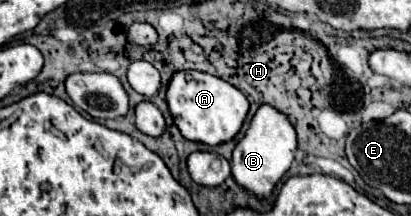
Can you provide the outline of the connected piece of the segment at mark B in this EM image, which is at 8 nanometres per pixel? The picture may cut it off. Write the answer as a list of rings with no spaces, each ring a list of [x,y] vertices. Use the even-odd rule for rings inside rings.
[[[261,104],[245,132],[245,136],[237,142],[231,160],[231,174],[237,184],[255,196],[267,196],[275,188],[275,184],[289,170],[297,150],[297,132],[289,122],[287,114],[279,112],[271,104]]]

